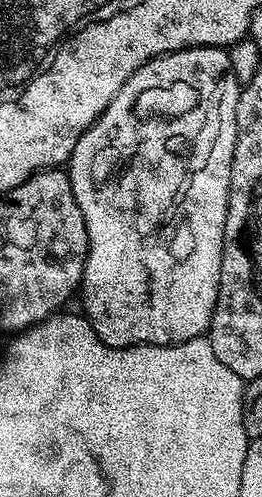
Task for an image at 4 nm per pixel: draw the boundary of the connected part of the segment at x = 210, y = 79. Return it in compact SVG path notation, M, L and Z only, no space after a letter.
M189 47L183 51L170 51L148 60L112 97L108 109L76 141L76 149L70 154L68 174L72 181L72 193L76 193L76 205L84 213L84 225L88 229L88 253L86 268L82 274L80 299L92 329L110 347L139 347L142 343L167 347L189 339L205 336L210 329L212 313L216 309L216 297L220 289L220 261L224 245L224 225L228 214L232 157L238 140L236 105L240 84L229 61L228 50L221 47Z

